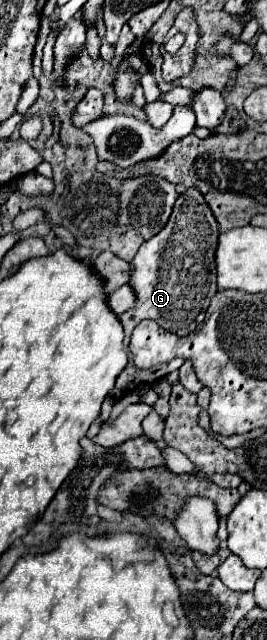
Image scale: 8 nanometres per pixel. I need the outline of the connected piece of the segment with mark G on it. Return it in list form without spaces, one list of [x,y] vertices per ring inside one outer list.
[[[184,191],[174,205],[168,225],[148,239],[132,261],[130,287],[134,289],[136,303],[132,311],[118,317],[126,331],[126,339],[142,319],[154,319],[162,329],[176,335],[188,335],[204,321],[210,299],[218,291],[214,265],[218,233],[218,223],[200,191]]]

